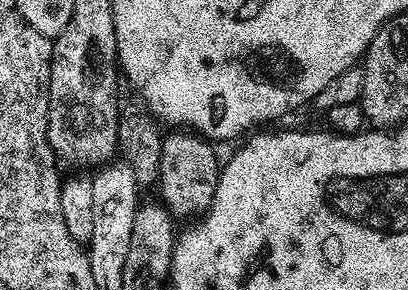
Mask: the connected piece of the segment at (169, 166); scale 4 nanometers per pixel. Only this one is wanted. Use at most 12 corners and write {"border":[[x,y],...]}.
{"border":[[190,129],[163,135],[157,188],[176,220],[206,211],[221,159]]}

